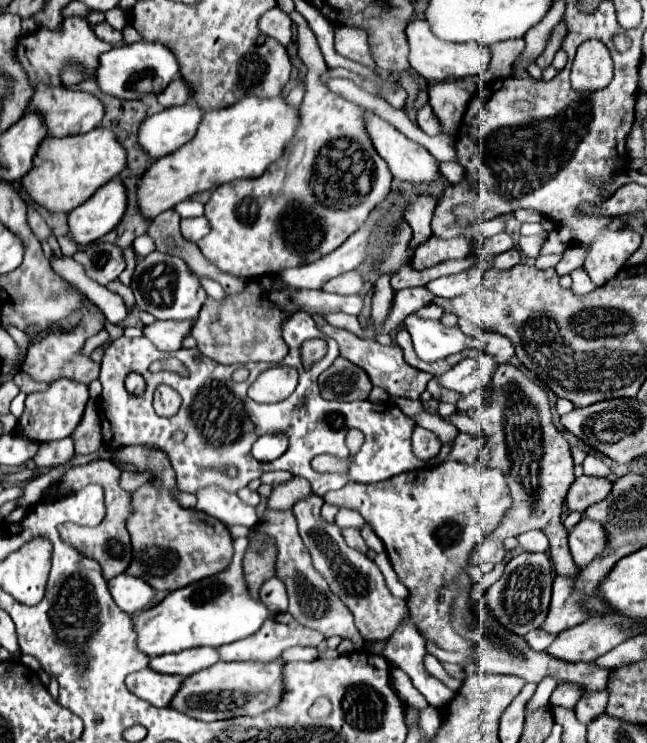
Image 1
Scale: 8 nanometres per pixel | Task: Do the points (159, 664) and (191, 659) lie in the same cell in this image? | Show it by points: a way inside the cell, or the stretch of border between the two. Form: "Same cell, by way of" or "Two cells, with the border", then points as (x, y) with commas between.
Same cell, by way of (178, 667)

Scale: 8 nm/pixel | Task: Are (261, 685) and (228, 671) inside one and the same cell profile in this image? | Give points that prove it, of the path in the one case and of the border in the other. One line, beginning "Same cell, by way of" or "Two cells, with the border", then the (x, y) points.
Same cell, by way of (245, 673)

